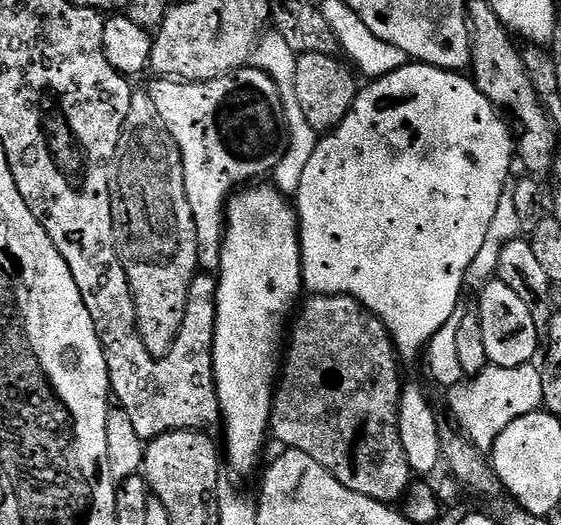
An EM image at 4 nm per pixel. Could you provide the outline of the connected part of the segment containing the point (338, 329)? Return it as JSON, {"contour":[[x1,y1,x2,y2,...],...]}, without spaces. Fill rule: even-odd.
{"contour":[[311,295,308,300,303,307,303,312,300,315,298,312,294,316,293,326,289,331,289,342,285,347,281,374,277,379,275,400,271,402,270,434,273,436,274,442,276,439,277,442,284,443,282,445,284,448,309,453,309,457,313,457,313,461,317,461,317,465,321,465,329,473,333,473,333,477,337,477,337,481,341,481,341,485,345,485,345,489,353,489,353,493,361,493,365,497,377,500,378,503,398,504,413,482,413,472,405,457,405,449,401,445,399,436,399,399,403,396,405,383,404,380,399,380,401,360,396,352,395,344,391,341,391,333,387,326,367,307,348,295]]}

